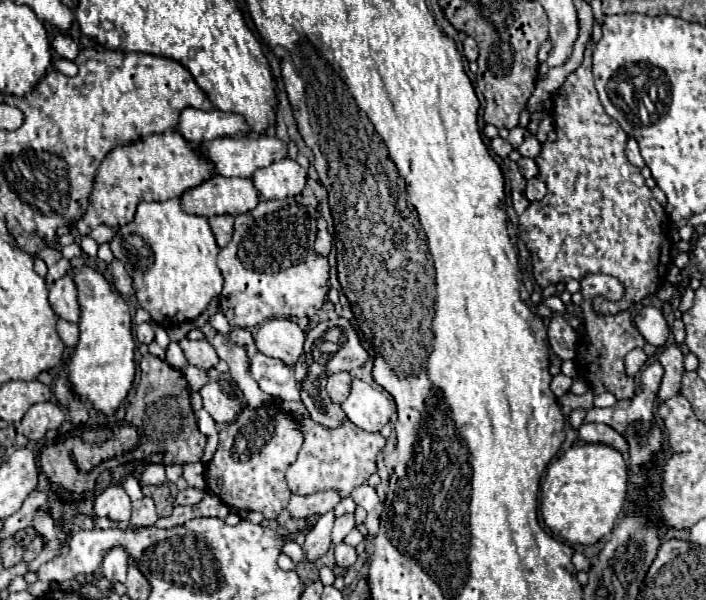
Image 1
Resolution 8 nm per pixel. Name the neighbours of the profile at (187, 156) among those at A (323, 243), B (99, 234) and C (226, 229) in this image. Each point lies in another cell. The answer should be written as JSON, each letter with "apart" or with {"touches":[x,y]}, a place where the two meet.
{"A":"apart","B":{"touches":[104,225]},"C":"apart"}

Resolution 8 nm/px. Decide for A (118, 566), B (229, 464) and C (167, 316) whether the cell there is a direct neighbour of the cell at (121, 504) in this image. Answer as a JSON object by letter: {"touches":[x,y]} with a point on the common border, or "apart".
{"A":"apart","B":"apart","C":"apart"}

